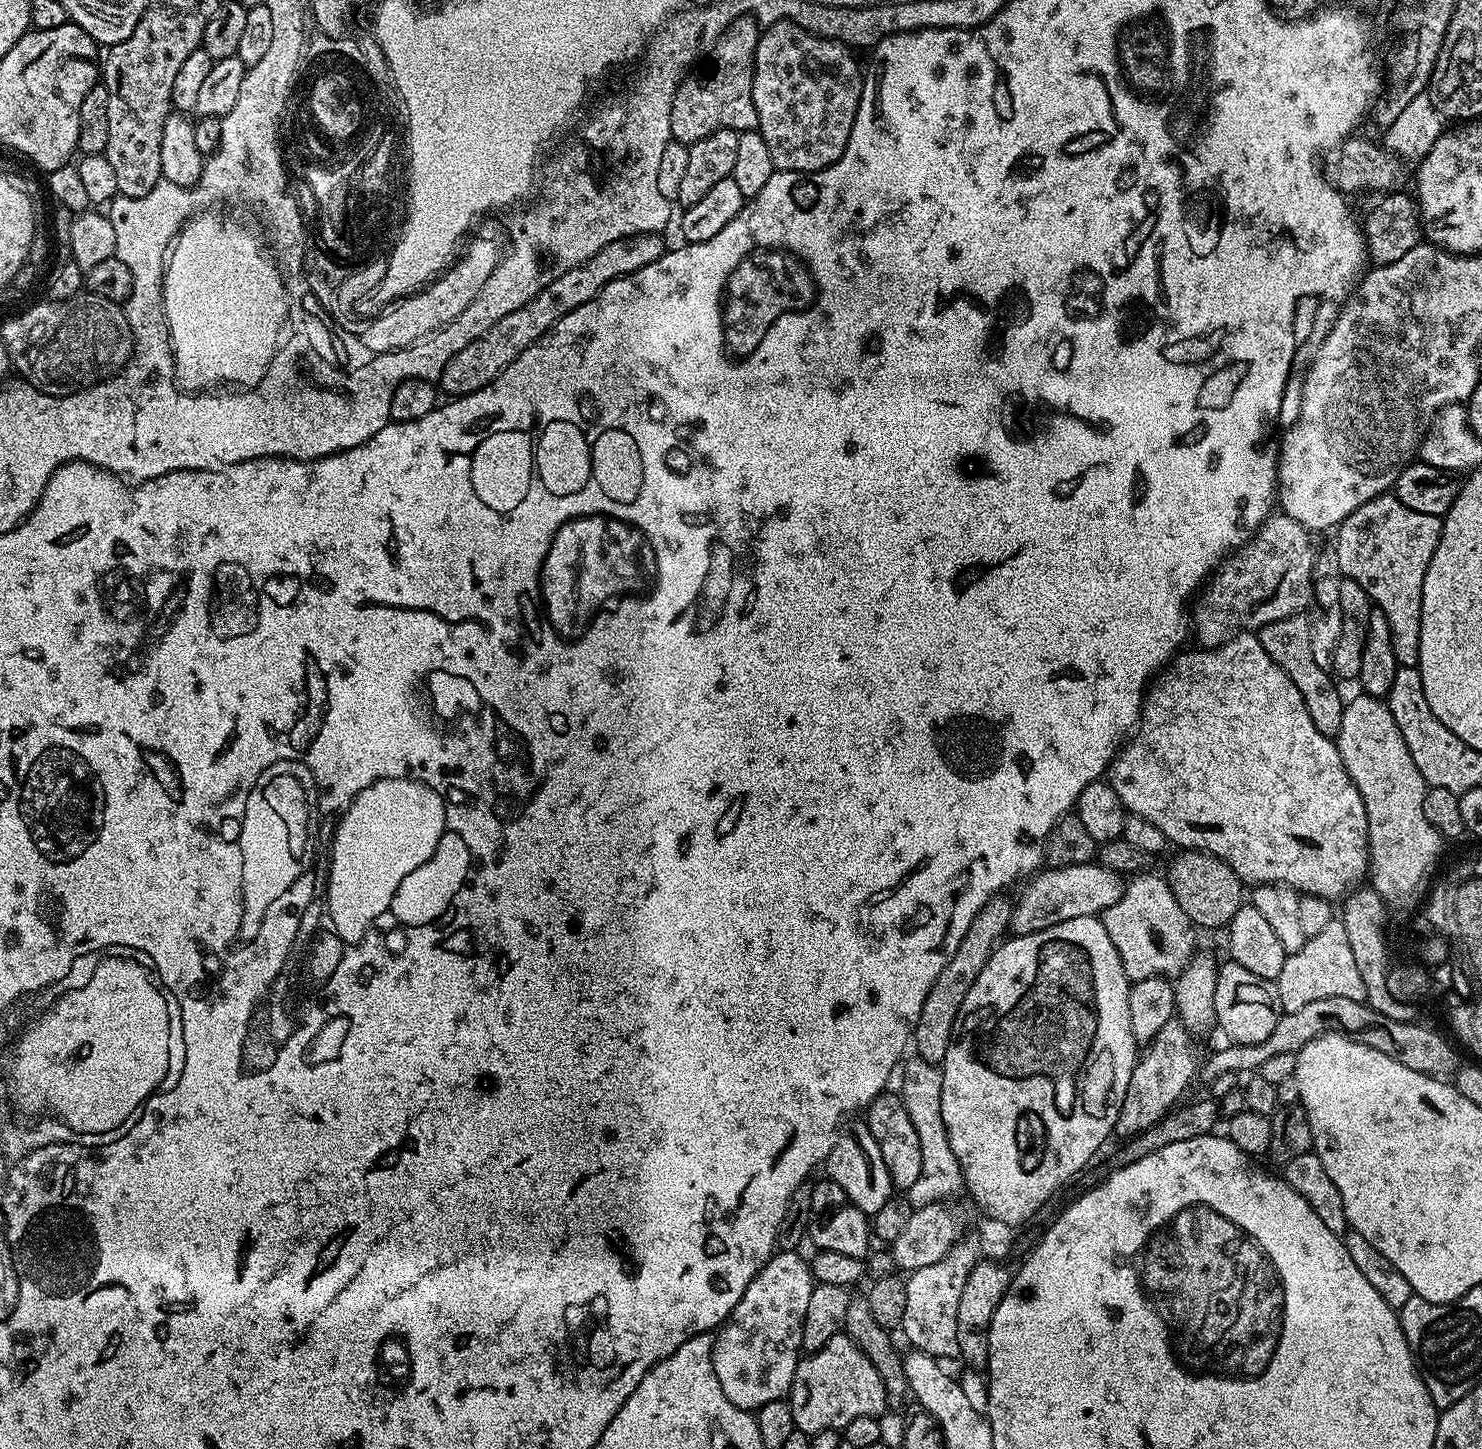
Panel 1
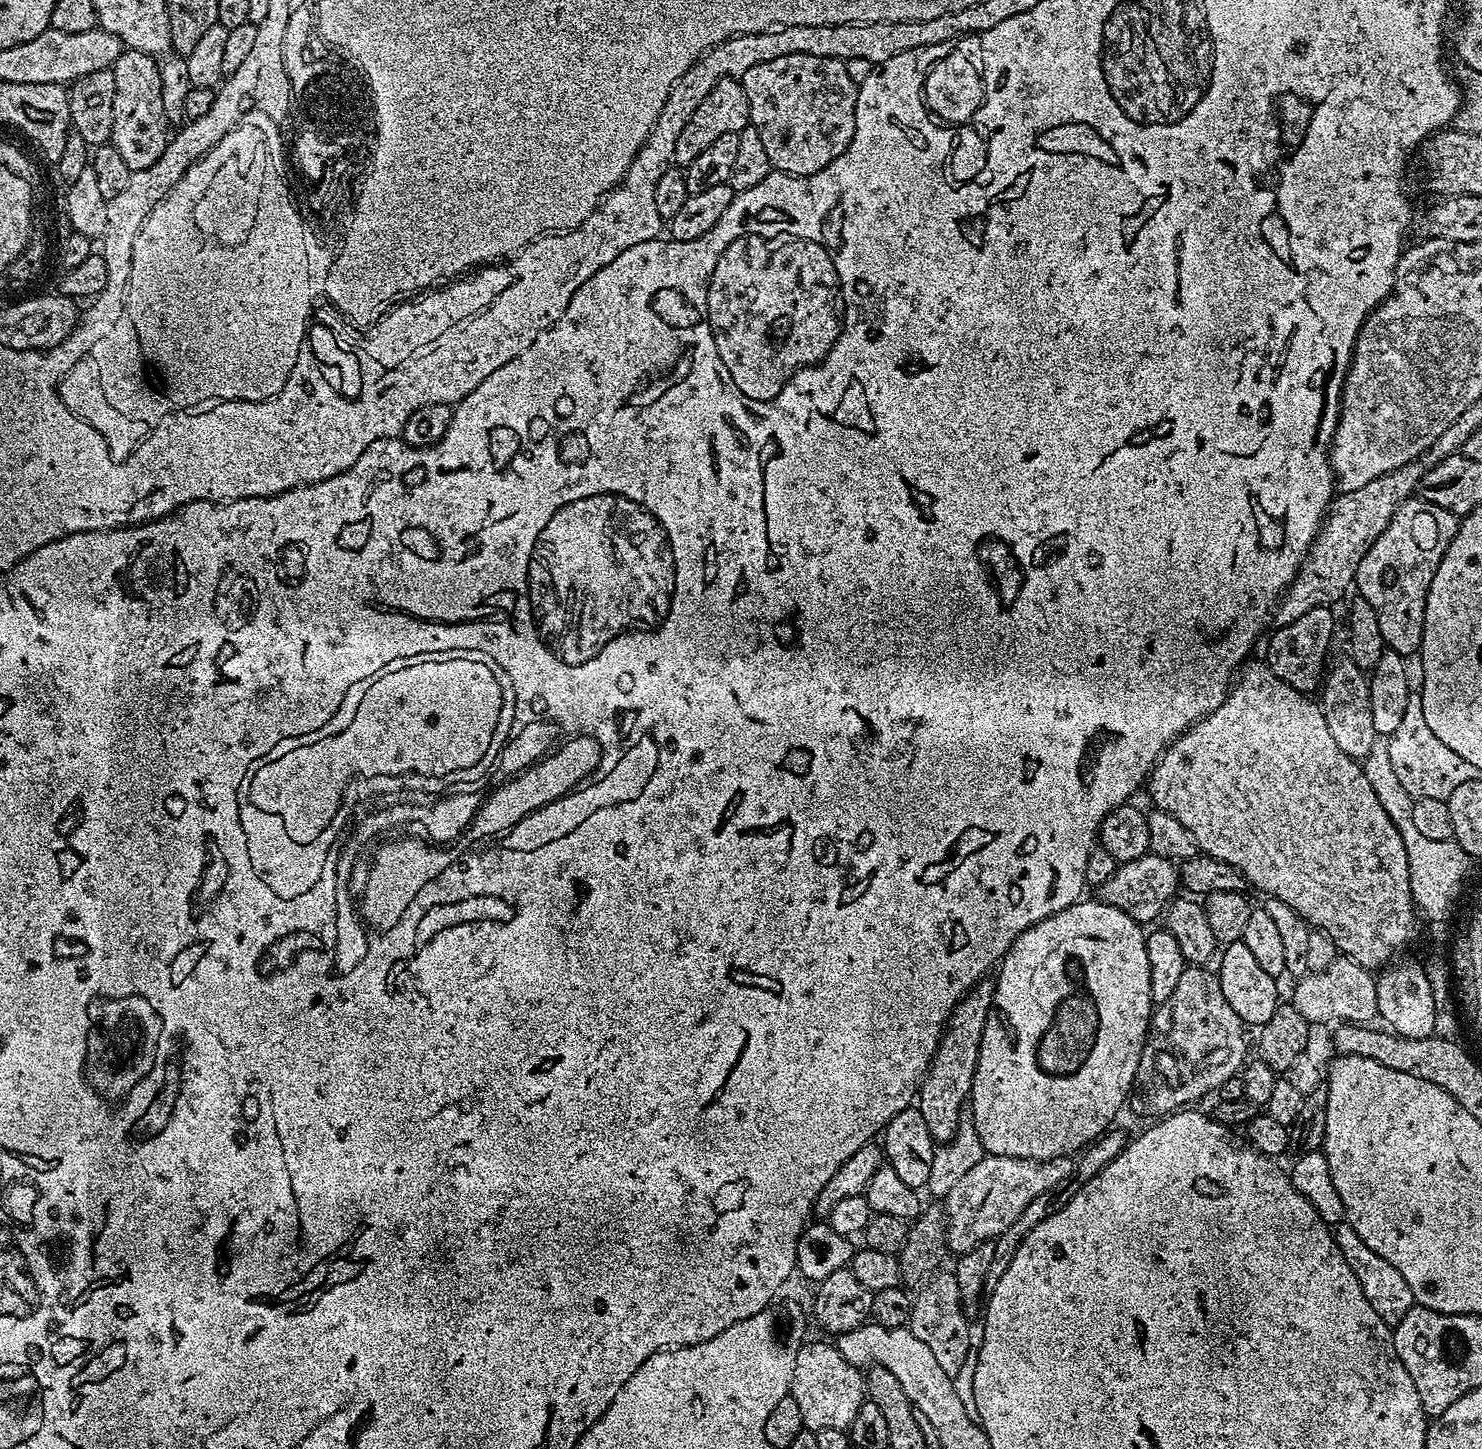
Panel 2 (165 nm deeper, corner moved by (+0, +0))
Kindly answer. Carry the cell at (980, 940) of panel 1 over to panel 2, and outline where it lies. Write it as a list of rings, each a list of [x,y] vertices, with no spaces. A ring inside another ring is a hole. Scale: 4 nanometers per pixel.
[[[985,978],[960,999],[940,1038],[940,1045],[932,1055],[930,1066],[918,1085],[918,1107],[922,1118],[926,1118],[926,1126],[930,1126],[932,1139],[937,1142],[947,1141],[961,1131],[960,1107],[969,1103],[972,1094],[978,1050],[982,1046],[982,1030],[986,1030],[986,1018],[992,1012],[992,996],[995,993],[995,983]]]

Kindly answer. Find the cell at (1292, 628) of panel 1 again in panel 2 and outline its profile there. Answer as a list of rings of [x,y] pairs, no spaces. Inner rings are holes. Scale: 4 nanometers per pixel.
[[[1331,607],[1309,610],[1294,622],[1279,625],[1275,629],[1277,632],[1268,640],[1268,669],[1278,674],[1282,682],[1294,686],[1294,690],[1312,694],[1321,687],[1326,661],[1329,659],[1328,647],[1331,646],[1332,635],[1336,632],[1336,616],[1332,612],[1335,611]]]

